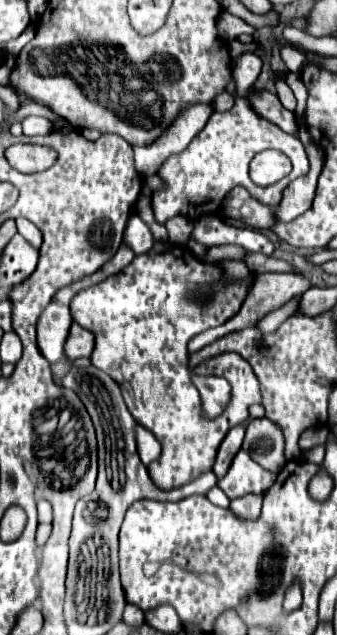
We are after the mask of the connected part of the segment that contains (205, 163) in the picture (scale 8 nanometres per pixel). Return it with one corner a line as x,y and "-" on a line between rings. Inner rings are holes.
236,96
232,110
214,112
206,128
198,136
194,136
188,148
180,154
170,156
162,164
158,176
162,178
164,188
156,190
154,194
154,202
152,202
154,218
158,224
166,224
174,216
198,218
200,214
204,214
204,206
206,212
212,212
212,208
220,208
226,194
238,184
244,184
244,188
248,188
254,194
254,198
270,198
270,206
278,206
282,202
284,188
294,178
306,176
308,170
310,170
310,162
302,142
296,136
282,132
278,126
258,116
254,108
250,108
250,100
246,96
-
268,148
284,152
292,160
292,172
286,178
282,178
278,184
274,184
274,188
260,188
250,180
248,164
258,152

